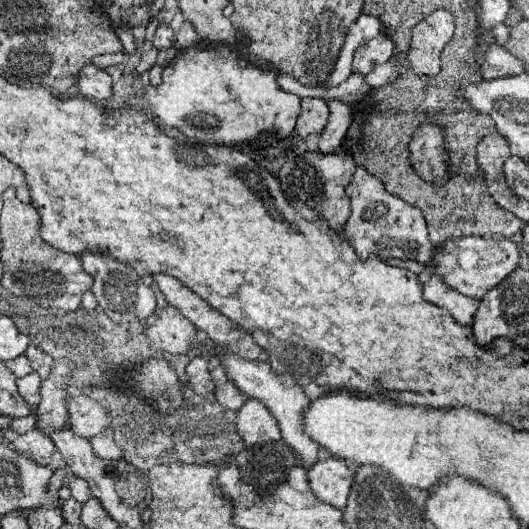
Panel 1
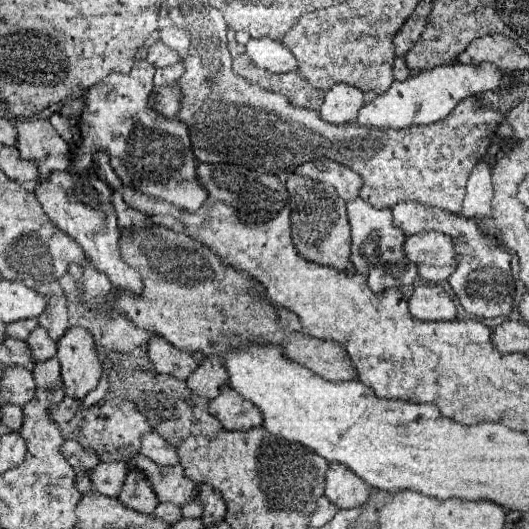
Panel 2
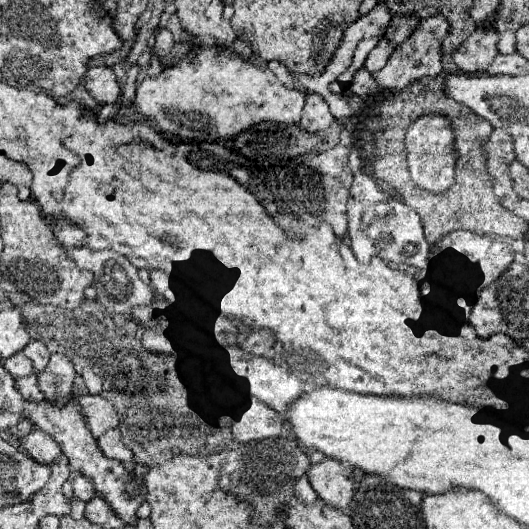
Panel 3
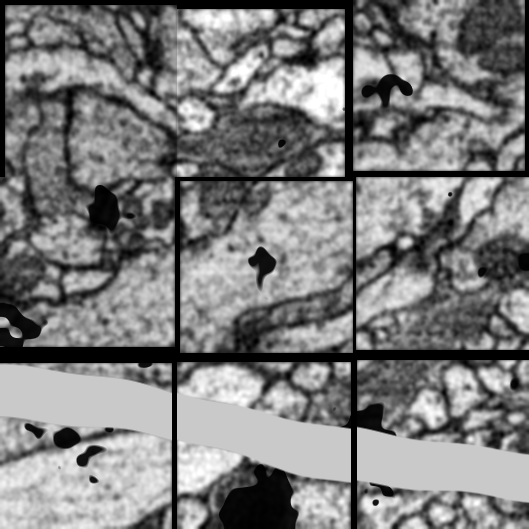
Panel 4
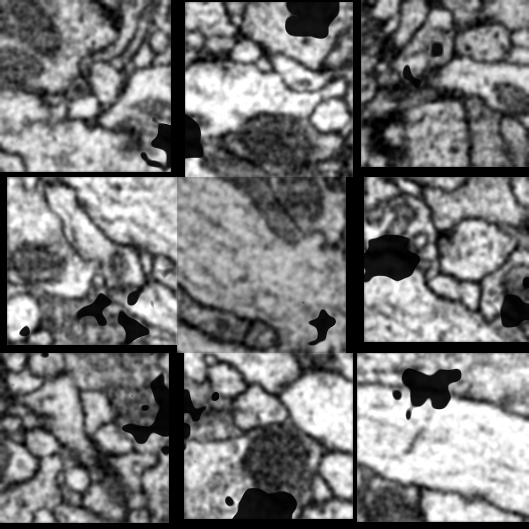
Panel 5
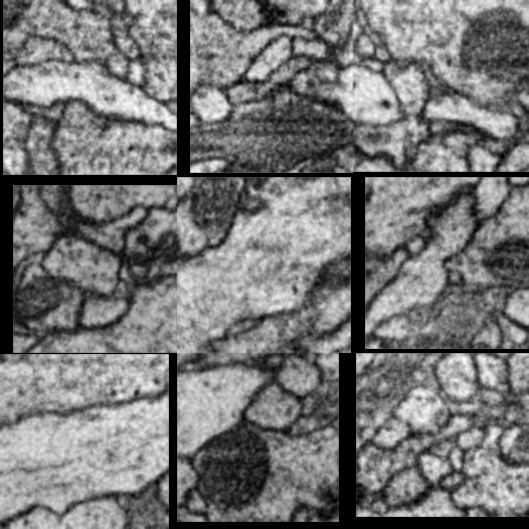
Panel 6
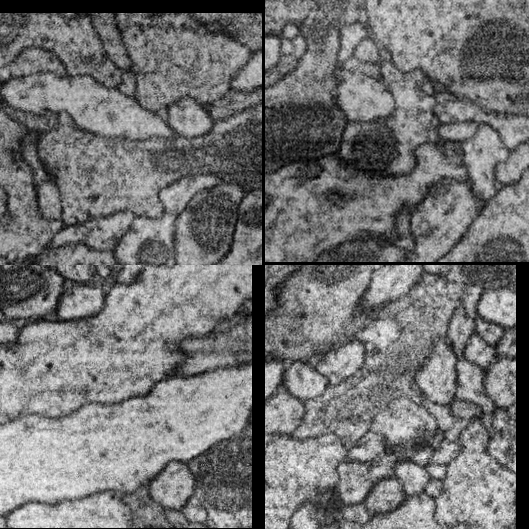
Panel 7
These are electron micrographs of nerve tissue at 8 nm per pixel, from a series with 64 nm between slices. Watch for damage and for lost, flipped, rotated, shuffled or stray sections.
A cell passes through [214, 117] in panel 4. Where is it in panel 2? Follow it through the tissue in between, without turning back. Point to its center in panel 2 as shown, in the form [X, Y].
[341, 103]

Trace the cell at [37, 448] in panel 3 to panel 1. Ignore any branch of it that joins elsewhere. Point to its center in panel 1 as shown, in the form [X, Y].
[34, 444]

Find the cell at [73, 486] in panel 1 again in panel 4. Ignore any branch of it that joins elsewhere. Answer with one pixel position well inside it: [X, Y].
[439, 515]

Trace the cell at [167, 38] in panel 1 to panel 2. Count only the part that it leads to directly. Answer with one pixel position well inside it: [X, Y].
[159, 56]

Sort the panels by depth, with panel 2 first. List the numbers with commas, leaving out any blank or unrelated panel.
2, 7, 6, 4, 5, 3, 1

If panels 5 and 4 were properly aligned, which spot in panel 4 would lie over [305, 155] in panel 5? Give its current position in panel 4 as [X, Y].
[224, 155]

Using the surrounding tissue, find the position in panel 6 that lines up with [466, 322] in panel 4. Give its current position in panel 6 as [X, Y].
[474, 329]

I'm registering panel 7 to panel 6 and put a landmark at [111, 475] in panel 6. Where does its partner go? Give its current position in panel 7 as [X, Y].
[106, 472]

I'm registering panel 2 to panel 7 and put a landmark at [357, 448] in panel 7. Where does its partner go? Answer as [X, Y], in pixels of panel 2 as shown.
[158, 448]

